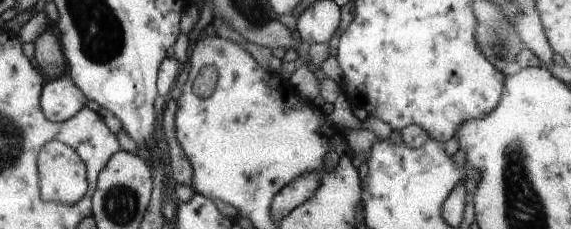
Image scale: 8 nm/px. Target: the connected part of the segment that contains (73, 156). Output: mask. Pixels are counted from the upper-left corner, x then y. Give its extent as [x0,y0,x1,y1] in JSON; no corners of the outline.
[38,140,87,205]

